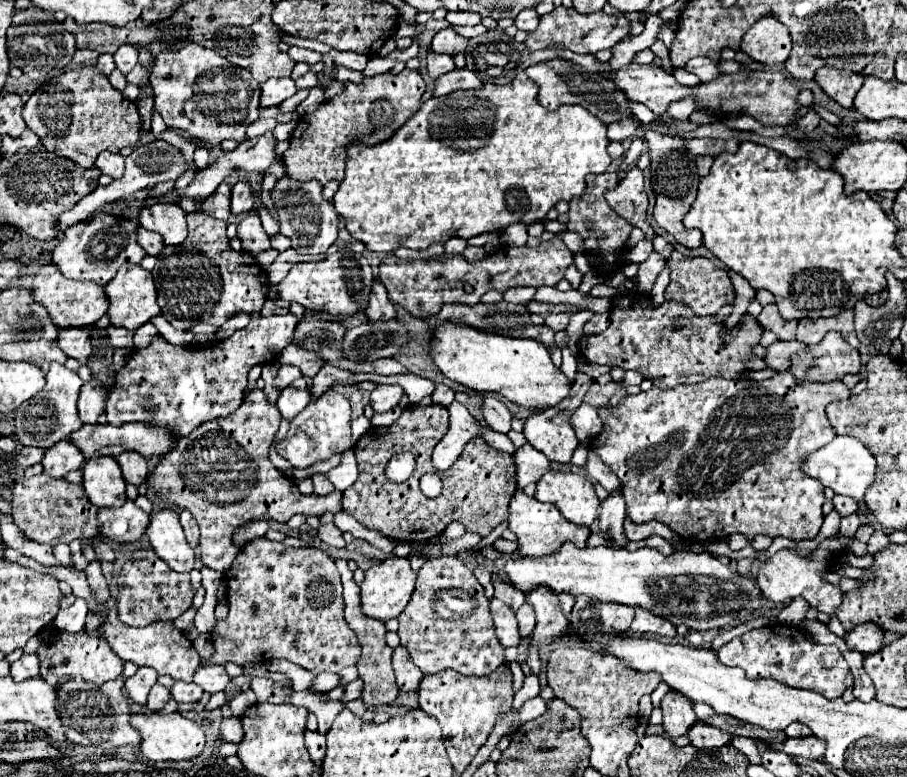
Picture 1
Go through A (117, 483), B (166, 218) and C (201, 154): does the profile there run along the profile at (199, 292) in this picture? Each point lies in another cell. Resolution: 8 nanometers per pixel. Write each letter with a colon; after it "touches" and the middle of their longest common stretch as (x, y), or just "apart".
A: apart
B: touches (185, 236)
C: apart

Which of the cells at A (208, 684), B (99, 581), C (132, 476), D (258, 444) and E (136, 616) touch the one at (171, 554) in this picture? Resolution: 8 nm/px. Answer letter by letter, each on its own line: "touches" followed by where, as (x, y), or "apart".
A: apart
B: apart
C: apart
D: touches (171, 508)
E: touches (165, 562)

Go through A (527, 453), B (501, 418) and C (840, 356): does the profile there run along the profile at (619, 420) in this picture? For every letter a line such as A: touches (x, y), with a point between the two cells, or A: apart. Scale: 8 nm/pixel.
A: apart
B: apart
C: touches (811, 382)

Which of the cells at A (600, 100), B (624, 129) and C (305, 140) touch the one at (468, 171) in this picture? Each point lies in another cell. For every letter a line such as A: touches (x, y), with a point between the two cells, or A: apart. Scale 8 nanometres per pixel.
A: touches (563, 104)
B: touches (606, 134)
C: touches (373, 144)

